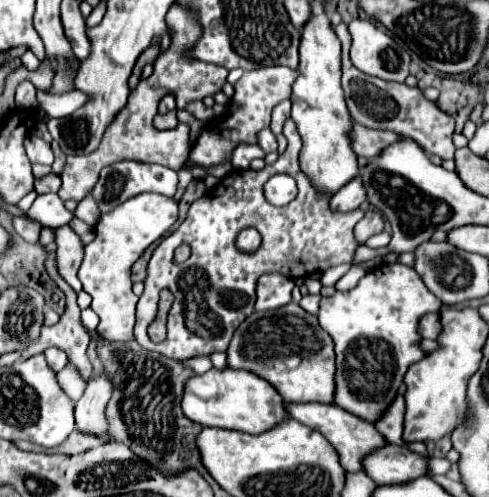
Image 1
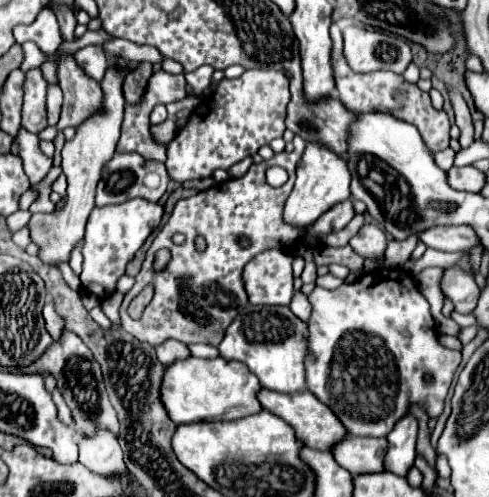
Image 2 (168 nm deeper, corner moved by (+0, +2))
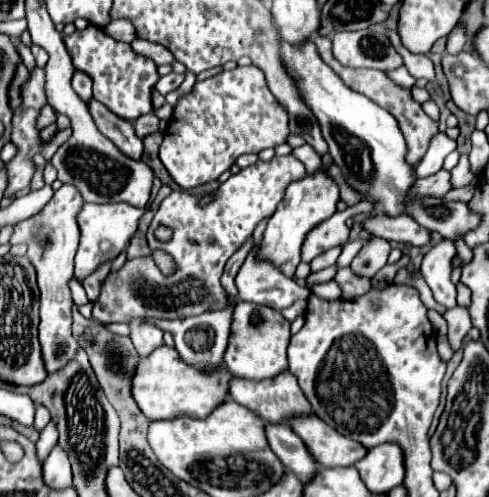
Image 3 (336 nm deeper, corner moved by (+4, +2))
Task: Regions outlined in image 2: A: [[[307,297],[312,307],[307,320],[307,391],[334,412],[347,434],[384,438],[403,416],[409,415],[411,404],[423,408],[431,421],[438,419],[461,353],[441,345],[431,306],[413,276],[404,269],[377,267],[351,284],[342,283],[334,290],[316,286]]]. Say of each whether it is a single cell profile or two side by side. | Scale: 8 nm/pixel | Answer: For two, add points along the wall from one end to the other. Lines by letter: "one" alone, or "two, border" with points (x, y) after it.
A: one

